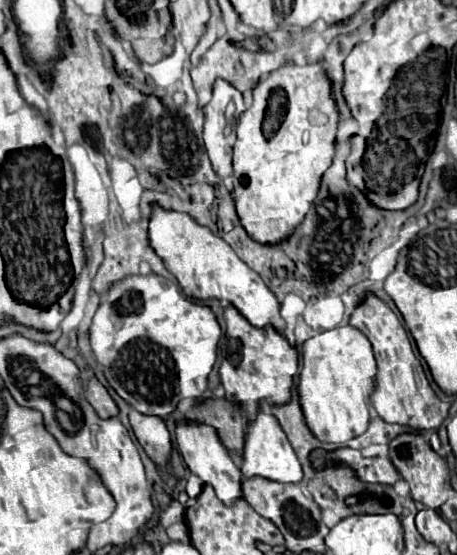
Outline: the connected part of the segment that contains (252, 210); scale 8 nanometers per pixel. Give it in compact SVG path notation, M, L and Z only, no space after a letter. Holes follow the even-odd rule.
M287 63L287 65L281 65L279 69L271 71L255 89L253 89L253 103L249 109L245 109L239 117L239 123L237 123L237 141L235 141L235 149L233 149L233 183L235 183L235 189L233 189L233 199L235 199L235 205L237 205L237 213L239 213L239 219L241 219L241 225L245 227L245 231L259 243L279 243L283 239L287 239L291 235L291 231L295 231L295 227L303 221L305 213L309 211L313 199L317 197L317 191L319 191L319 181L323 177L323 173L327 171L327 167L331 165L333 161L333 153L335 153L335 133L337 133L337 121L339 121L339 113L337 113L337 105L333 101L333 93L331 93L331 79L329 75L325 73L323 65L321 63L307 63L303 67L295 65L295 63ZM275 89L283 89L285 91L285 99L281 99L279 103L273 101L273 93Z

